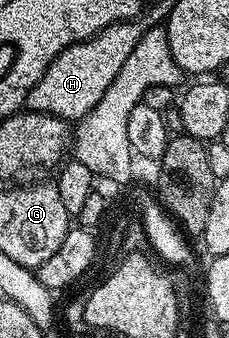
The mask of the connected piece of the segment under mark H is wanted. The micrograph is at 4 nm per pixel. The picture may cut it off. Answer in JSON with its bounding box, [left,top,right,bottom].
[27,19,142,122]

